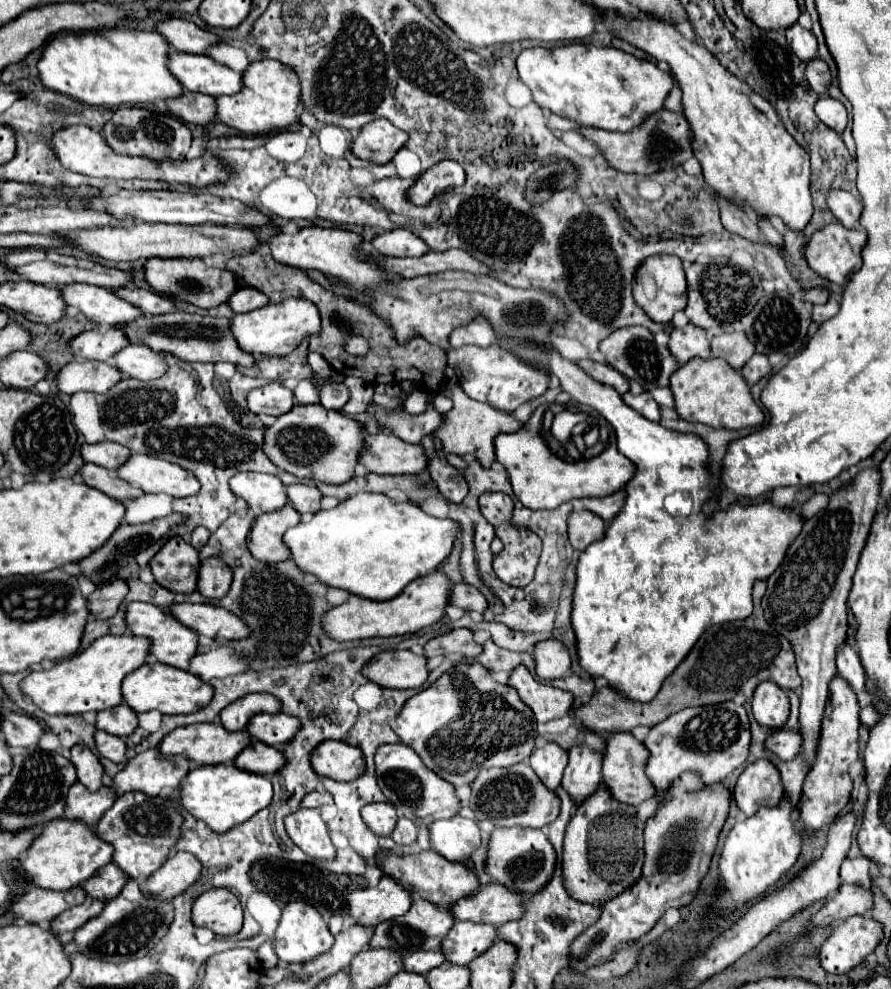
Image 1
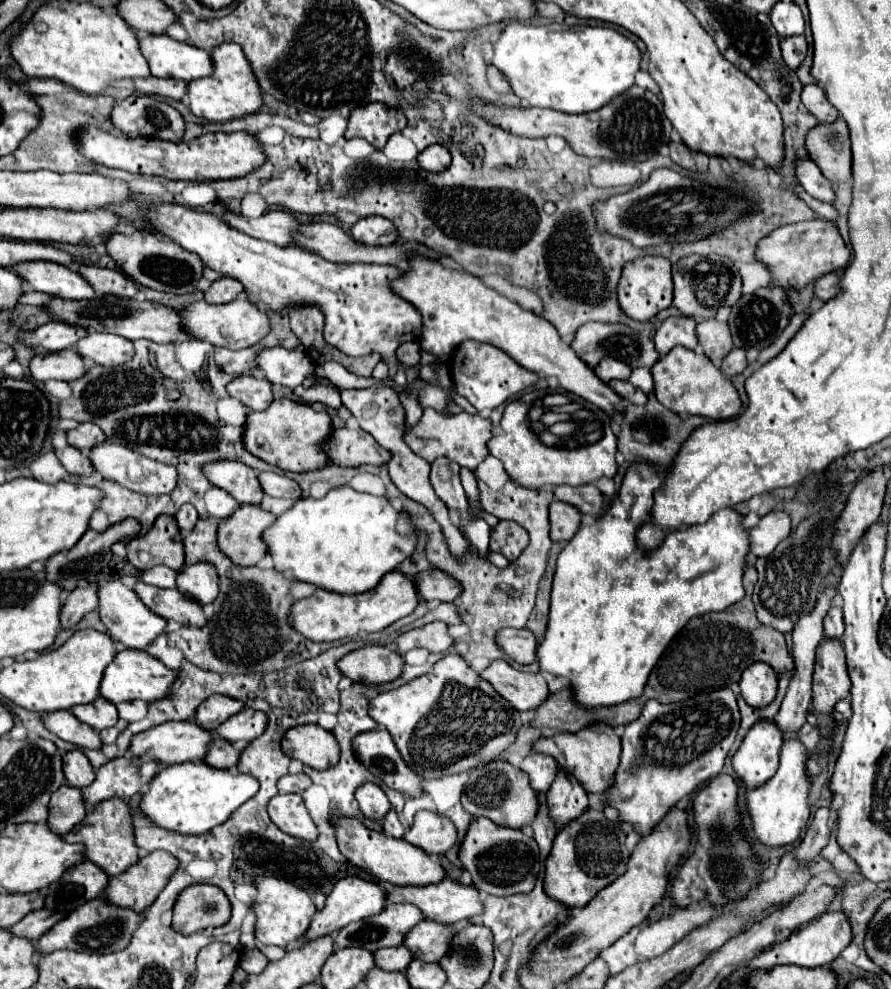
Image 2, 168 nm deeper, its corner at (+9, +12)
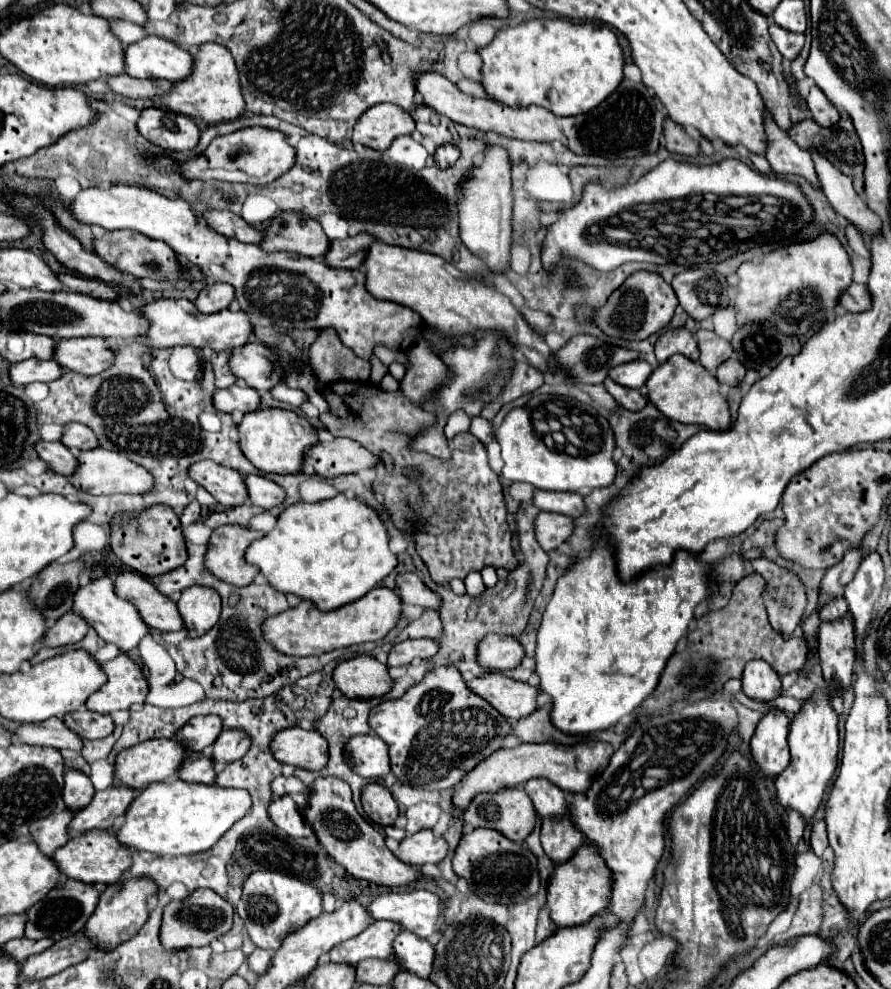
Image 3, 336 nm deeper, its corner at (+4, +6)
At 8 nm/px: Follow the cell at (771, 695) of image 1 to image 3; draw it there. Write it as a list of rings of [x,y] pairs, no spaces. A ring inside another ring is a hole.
[[[749,662],[743,672],[743,692],[759,702],[771,702],[781,694],[779,674],[767,662]]]

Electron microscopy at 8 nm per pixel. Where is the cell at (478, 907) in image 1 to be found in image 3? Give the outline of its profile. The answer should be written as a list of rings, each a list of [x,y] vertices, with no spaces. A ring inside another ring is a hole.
[[[427,890],[413,892],[385,892],[377,896],[369,906],[373,920],[391,920],[401,924],[403,930],[429,938],[437,932],[437,922],[445,912],[441,898]]]

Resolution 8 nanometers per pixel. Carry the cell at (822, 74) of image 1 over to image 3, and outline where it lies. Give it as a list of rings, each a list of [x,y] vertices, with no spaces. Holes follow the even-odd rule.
[[[771,24],[771,30],[769,30],[777,50],[783,54],[785,60],[795,60],[799,56],[799,52],[803,50],[803,44],[805,44],[805,36],[803,34],[791,34],[775,24]]]

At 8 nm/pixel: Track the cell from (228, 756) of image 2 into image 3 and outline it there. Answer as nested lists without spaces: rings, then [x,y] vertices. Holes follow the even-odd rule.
[[[187,752],[187,758],[181,766],[179,776],[187,778],[187,782],[203,782],[203,784],[215,784],[217,772],[215,772],[215,762],[211,756],[205,756],[203,752]]]

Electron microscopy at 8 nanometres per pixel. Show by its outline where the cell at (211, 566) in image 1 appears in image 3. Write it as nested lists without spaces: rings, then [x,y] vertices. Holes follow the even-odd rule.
[[[189,586],[181,592],[177,602],[179,614],[189,630],[189,636],[199,636],[203,630],[209,630],[221,614],[221,596],[215,588],[209,586]]]

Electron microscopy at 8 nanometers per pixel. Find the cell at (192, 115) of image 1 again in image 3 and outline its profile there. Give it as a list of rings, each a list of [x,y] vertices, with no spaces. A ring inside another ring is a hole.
[[[127,74],[109,78],[109,86],[113,92],[127,96],[127,98],[157,98],[157,96],[169,94],[173,88],[173,84],[169,80],[159,84],[157,80],[139,80],[139,78],[131,78]]]

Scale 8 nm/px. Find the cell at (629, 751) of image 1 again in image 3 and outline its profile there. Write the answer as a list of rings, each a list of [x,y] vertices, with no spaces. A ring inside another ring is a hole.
[[[589,740],[575,746],[561,746],[561,744],[547,742],[547,744],[521,744],[511,750],[501,748],[495,754],[491,754],[487,762],[481,762],[479,766],[475,766],[475,770],[467,774],[467,778],[463,778],[463,782],[455,788],[453,804],[457,808],[467,808],[471,798],[479,792],[497,792],[501,788],[523,784],[531,778],[547,778],[559,784],[563,790],[579,794],[587,790],[589,782],[593,782],[595,776],[601,774],[601,770],[605,770],[613,754],[615,754],[615,748],[609,742],[601,742],[601,740]]]

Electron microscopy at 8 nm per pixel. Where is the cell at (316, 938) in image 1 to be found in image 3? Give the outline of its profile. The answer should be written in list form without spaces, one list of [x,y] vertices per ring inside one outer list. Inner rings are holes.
[[[253,872],[243,884],[243,896],[237,904],[237,912],[243,918],[255,946],[275,952],[287,934],[303,928],[309,920],[317,918],[323,912],[321,892],[311,884],[279,872]]]

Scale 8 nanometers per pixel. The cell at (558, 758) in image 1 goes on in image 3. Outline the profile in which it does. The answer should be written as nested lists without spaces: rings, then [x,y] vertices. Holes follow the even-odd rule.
[[[531,778],[523,784],[525,792],[533,800],[533,806],[541,818],[559,816],[565,812],[565,796],[559,786],[549,782],[547,778]]]

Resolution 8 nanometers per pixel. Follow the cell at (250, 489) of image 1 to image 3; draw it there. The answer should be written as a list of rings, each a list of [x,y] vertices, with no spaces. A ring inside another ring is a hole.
[[[195,462],[195,466],[191,466],[191,478],[207,488],[223,506],[241,506],[249,502],[243,474],[233,468],[215,462]]]

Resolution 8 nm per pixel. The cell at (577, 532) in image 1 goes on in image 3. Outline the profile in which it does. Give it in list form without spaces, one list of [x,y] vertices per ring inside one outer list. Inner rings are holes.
[[[539,512],[535,526],[539,544],[543,546],[545,552],[559,548],[573,534],[573,520],[569,516],[555,512]]]

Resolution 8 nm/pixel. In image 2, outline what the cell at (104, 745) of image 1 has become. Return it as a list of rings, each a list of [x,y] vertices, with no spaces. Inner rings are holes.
[[[66,710],[44,714],[42,724],[46,730],[56,734],[60,740],[70,742],[78,748],[100,748],[102,746],[98,732],[90,728],[88,724],[82,724],[76,716],[72,716]]]

